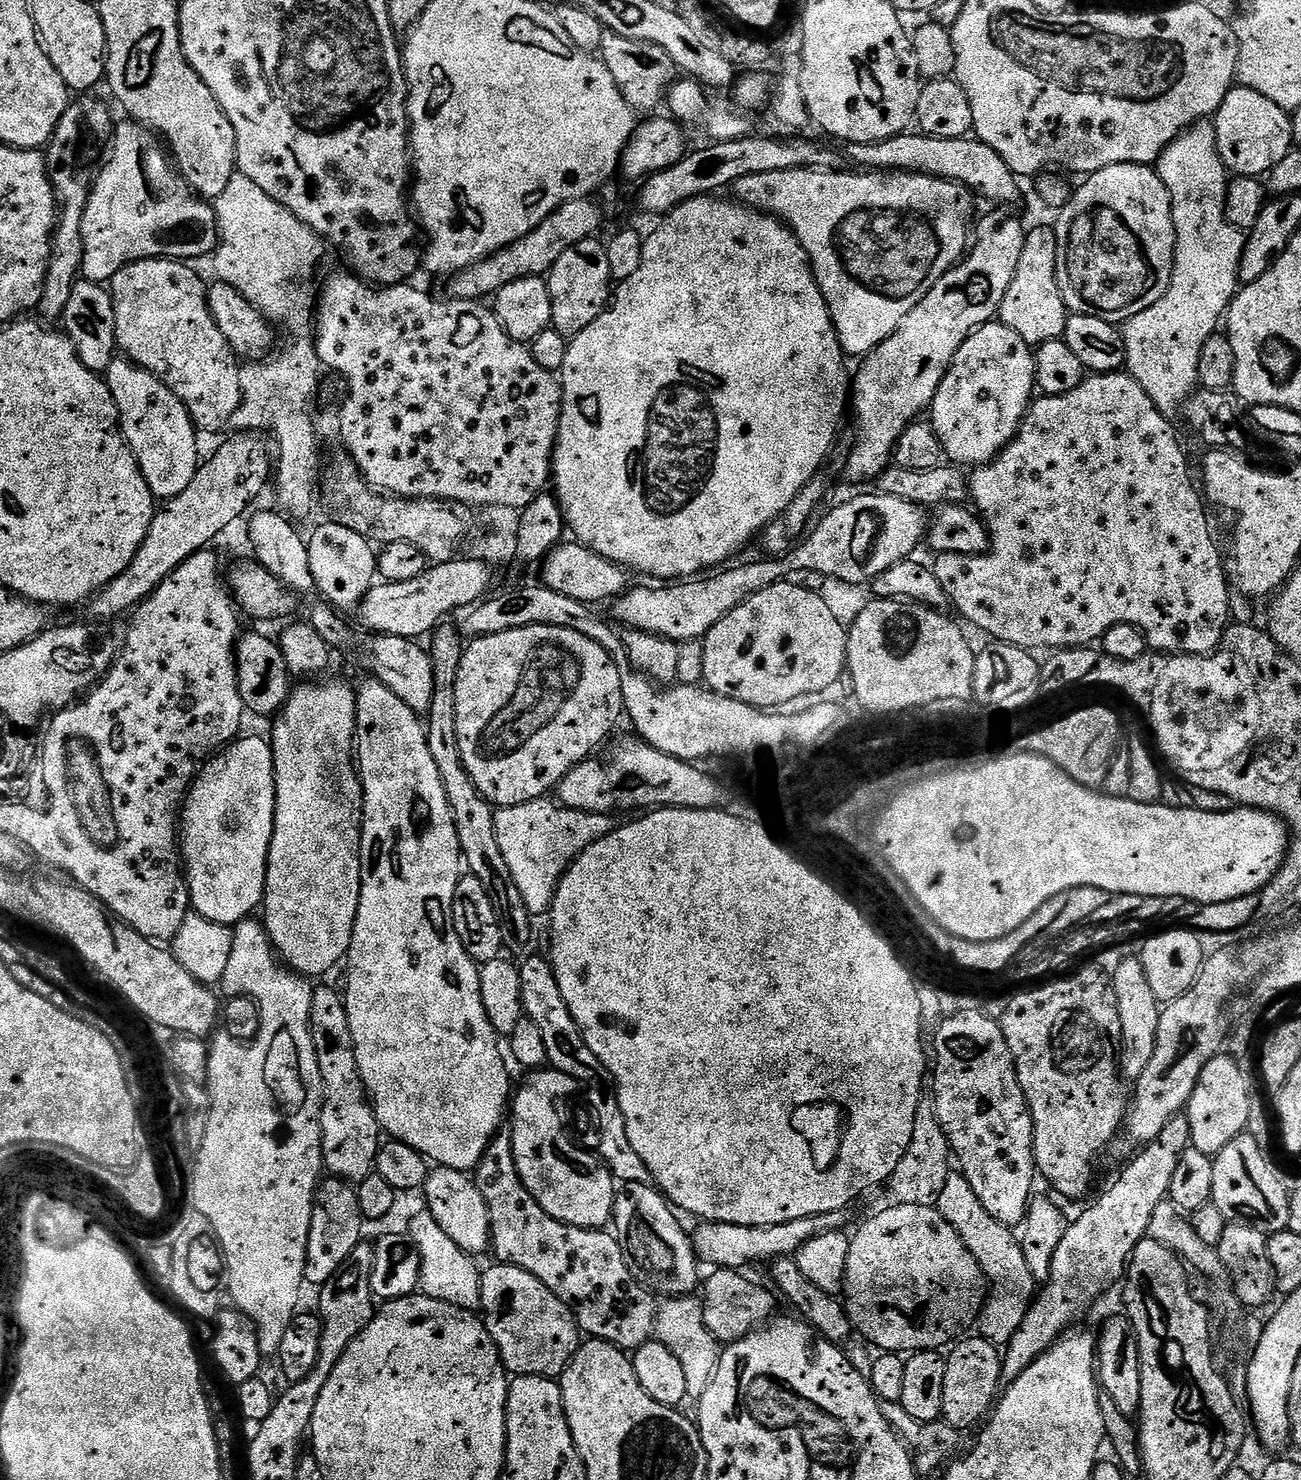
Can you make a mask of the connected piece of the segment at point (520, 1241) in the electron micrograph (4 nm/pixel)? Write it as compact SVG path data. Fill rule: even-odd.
M501 1127L496 1136L492 1139L492 1144L486 1150L486 1154L480 1159L480 1164L474 1170L474 1179L478 1190L482 1194L482 1198L486 1202L486 1210L490 1214L490 1230L492 1231L492 1242L490 1245L491 1255L496 1255L495 1259L501 1264L509 1264L510 1266L518 1266L522 1270L526 1270L526 1274L534 1274L534 1278L538 1278L538 1282L542 1282L542 1286L546 1286L546 1290L550 1290L550 1294L554 1294L561 1302L576 1315L576 1322L580 1325L580 1331L585 1337L594 1340L604 1340L607 1344L615 1344L624 1352L629 1354L641 1348L647 1340L653 1339L653 1324L655 1322L657 1305L654 1303L653 1297L648 1289L643 1288L634 1278L634 1274L630 1274L630 1270L626 1266L626 1258L622 1254L622 1246L618 1246L615 1235L611 1231L601 1230L599 1228L579 1228L578 1226L568 1226L563 1224L561 1220L555 1220L550 1214L546 1214L546 1210L542 1210L542 1206L534 1198L534 1194L530 1194L530 1190L526 1190L526 1186L522 1182L522 1178L518 1174L518 1166L514 1158L514 1142L512 1141L511 1127Z

